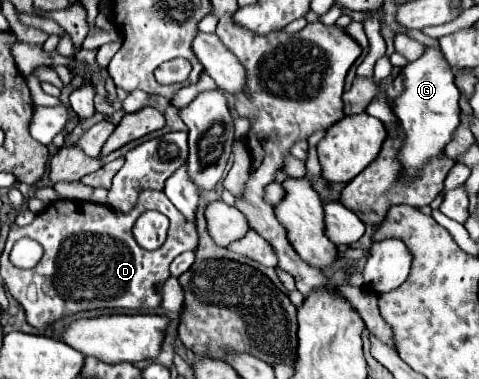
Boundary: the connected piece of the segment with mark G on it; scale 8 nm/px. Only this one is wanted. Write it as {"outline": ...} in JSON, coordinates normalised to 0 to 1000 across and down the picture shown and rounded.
{"outline":[[[891,124],[891,140],[883,140],[871,161],[862,161],[858,172],[850,172],[841,182],[841,198],[846,198],[846,214],[841,214],[846,235],[820,266],[820,293],[825,293],[825,303],[833,314],[833,335],[841,346],[841,377],[837,377],[833,404],[829,404],[829,425],[837,435],[837,446],[833,446],[833,483],[837,488],[854,488],[858,478],[866,478],[879,462],[883,441],[900,420],[916,414],[929,398],[929,388],[946,372],[950,340],[958,335],[958,251],[962,245],[958,245],[958,235],[950,224],[950,203],[942,193],[942,182],[937,182],[925,140],[912,135],[912,129],[900,129],[900,124]]]}

